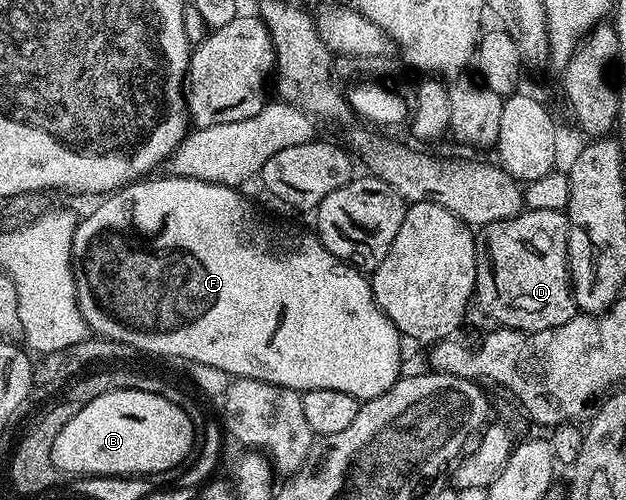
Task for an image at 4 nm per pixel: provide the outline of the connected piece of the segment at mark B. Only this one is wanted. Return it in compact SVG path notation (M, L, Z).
M117 388L78 407L75 418L55 438L53 465L62 473L77 472L78 477L172 473L194 451L193 435L192 419L167 398Z

